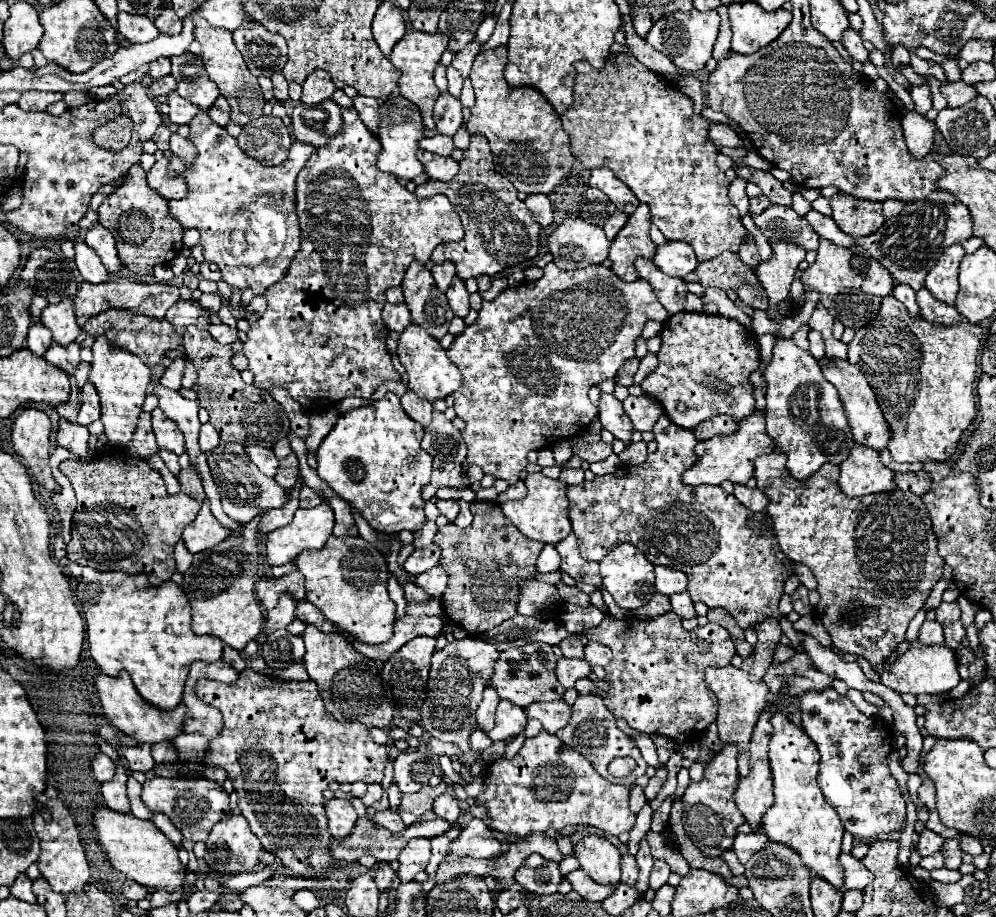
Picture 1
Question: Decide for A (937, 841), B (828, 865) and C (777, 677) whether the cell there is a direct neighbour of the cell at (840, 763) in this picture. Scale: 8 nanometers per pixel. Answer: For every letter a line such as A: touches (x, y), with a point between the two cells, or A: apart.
A: apart
B: touches (817, 776)
C: touches (814, 690)

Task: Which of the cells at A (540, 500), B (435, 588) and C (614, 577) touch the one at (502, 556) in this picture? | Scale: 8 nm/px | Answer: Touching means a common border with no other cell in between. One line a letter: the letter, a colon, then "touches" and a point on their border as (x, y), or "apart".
A: touches (519, 529)
B: touches (447, 578)
C: apart

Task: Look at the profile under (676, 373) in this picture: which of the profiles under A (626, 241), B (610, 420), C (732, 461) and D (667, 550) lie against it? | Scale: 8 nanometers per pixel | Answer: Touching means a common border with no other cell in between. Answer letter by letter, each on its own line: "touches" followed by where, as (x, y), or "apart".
A: apart
B: apart
C: touches (747, 416)
D: touches (676, 423)

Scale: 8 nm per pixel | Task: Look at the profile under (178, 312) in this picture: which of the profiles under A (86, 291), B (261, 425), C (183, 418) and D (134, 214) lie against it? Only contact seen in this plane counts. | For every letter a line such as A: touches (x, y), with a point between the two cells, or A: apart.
A: touches (171, 306)
B: touches (196, 327)
C: apart
D: apart

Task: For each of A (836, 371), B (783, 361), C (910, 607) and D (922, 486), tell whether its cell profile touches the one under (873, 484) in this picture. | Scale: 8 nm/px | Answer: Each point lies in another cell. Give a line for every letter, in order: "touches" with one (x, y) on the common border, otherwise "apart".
A: touches (868, 446)
B: touches (848, 454)
C: touches (857, 496)
D: touches (894, 481)

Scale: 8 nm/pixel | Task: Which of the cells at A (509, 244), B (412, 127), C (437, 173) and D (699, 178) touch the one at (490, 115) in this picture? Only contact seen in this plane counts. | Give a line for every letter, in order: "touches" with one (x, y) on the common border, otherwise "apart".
A: touches (494, 163)
B: apart
C: apart
D: touches (568, 136)

